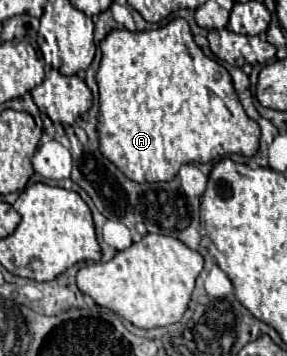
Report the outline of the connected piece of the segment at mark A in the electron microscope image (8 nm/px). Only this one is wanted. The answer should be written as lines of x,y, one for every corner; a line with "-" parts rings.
173,18
167,26
163,28
155,28
155,30
143,30
143,32
129,32
125,28
121,30
111,30
103,42
101,42
101,64
99,64
99,72
97,72
97,84
99,84
99,112
101,112
101,120
97,124
97,132
99,132
99,150
101,154
111,160
127,178
131,178
133,182
167,182
171,178
175,178
175,174
179,172
179,168
183,164
189,162
211,162
217,156
223,154
245,154
245,156
253,156
259,150
259,124
255,120
251,120
241,102
237,92
233,90
233,82
231,82
231,74
227,72
227,68
223,64
219,64
217,60
207,58
201,48
195,44
193,34
189,30
189,24
183,18

